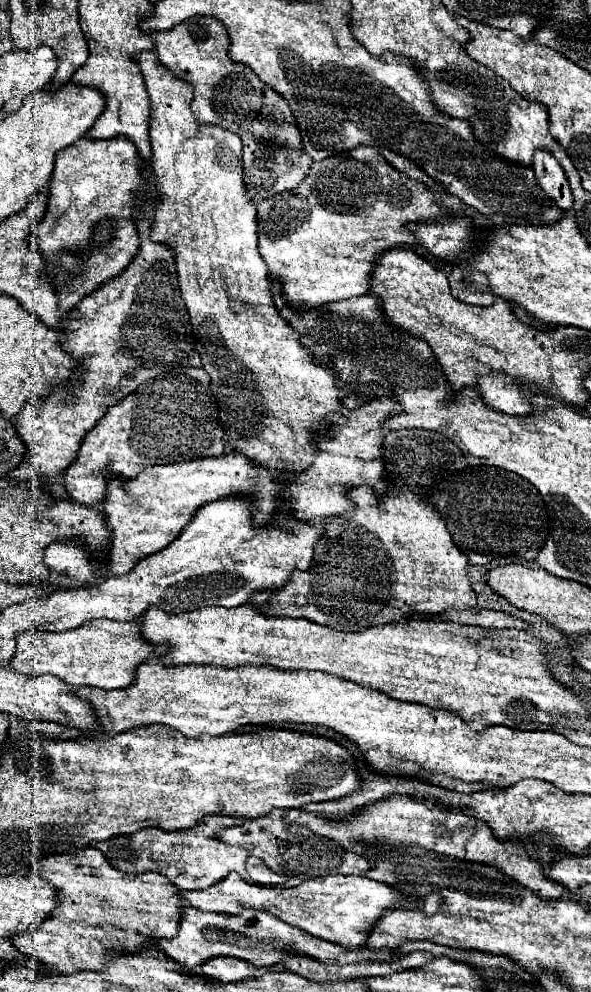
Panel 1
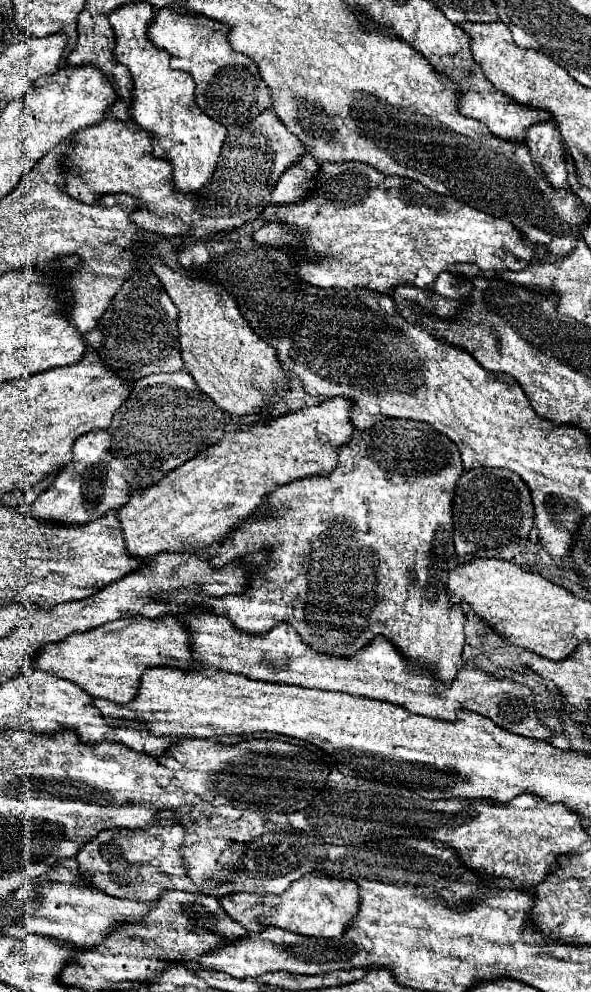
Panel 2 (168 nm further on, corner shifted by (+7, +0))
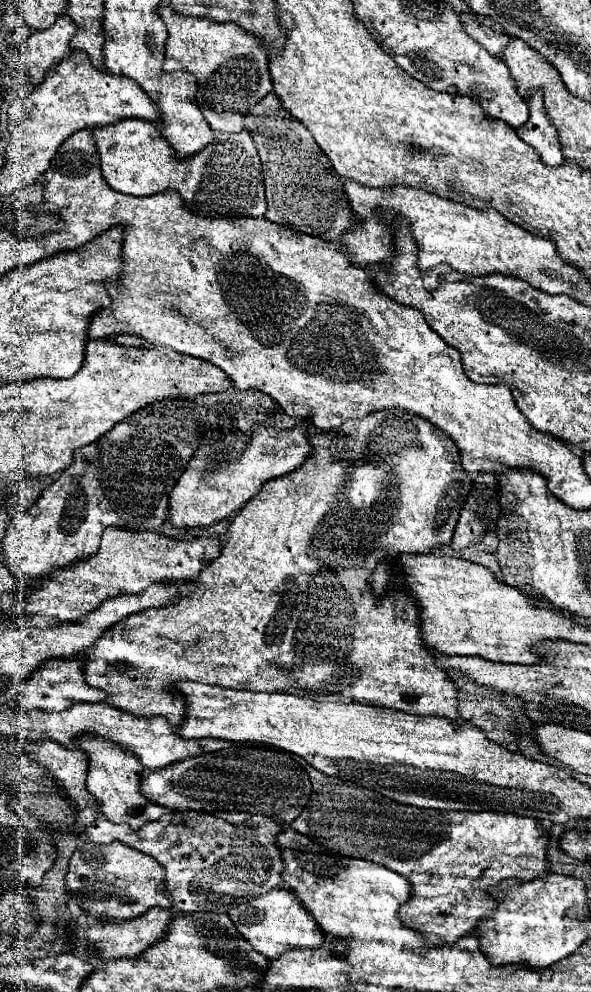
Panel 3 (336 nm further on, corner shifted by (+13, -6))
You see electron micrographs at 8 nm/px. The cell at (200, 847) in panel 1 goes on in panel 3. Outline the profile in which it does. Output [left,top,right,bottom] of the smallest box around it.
[66,841,172,921]

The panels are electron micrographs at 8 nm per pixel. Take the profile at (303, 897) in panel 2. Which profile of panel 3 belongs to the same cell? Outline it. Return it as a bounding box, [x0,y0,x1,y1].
[228,887,324,959]

